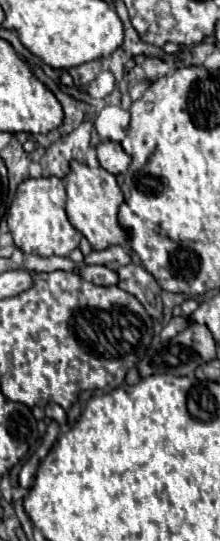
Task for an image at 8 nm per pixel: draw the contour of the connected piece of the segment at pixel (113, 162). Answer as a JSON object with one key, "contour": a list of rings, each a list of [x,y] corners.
{"contour":[[[100,142],[98,144],[98,162],[110,174],[124,174],[130,166],[130,156],[122,150],[118,142]]]}

